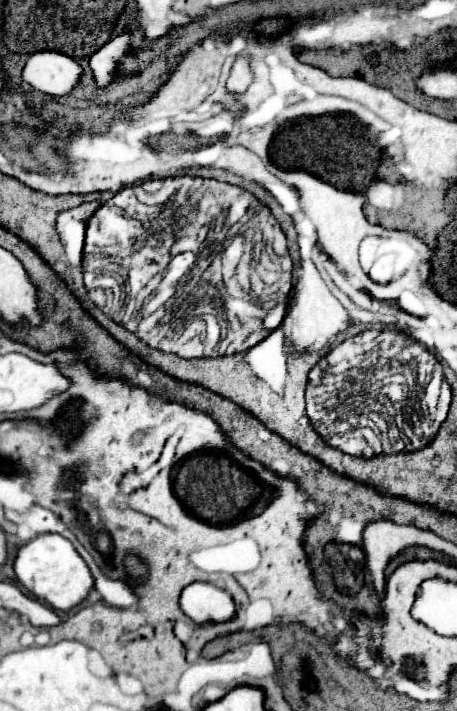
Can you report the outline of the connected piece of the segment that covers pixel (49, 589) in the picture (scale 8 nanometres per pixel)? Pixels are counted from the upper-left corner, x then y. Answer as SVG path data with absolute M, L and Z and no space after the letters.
M45 533L23 545L15 559L17 581L27 587L37 599L47 601L53 609L69 611L83 603L95 589L95 579L83 557L75 551L69 539L57 533Z

